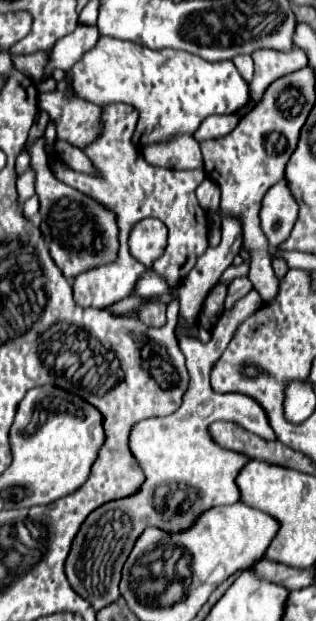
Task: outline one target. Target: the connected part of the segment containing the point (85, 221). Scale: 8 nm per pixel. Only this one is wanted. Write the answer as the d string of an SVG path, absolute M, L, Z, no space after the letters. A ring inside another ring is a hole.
M44 136L40 140L32 142L32 148L28 148L28 154L32 156L30 170L36 174L36 194L40 198L40 216L42 216L42 234L48 242L48 250L56 266L62 270L62 274L72 280L72 276L94 268L98 264L112 262L118 252L118 226L114 222L114 214L82 192L58 182L54 174L50 172L46 164L46 140Z

